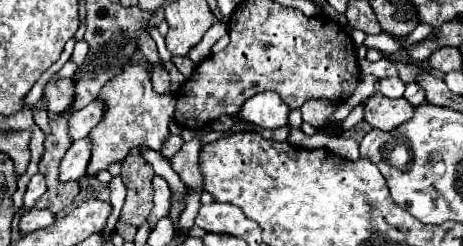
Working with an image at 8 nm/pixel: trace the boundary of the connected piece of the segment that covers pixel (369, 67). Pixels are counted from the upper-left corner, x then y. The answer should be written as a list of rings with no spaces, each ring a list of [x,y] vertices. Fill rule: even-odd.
[[[366,59],[359,61],[360,72],[363,75],[375,75],[377,79],[383,79],[383,77],[395,77],[397,75],[397,69],[391,61],[387,59],[381,59],[377,62],[369,62]]]

